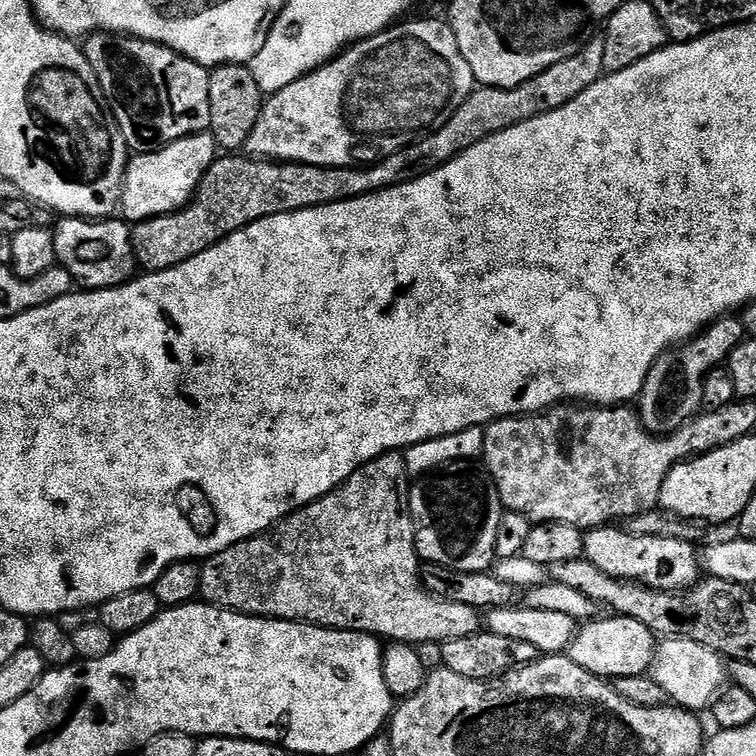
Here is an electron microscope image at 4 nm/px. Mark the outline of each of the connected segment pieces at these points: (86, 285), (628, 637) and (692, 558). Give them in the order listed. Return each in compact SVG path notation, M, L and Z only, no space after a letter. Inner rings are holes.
M79 216L60 218L55 221L51 234L57 265L67 270L81 289L121 288L137 275L132 228L123 219L82 220Z
M615 614L609 620L597 618L585 623L572 640L567 656L591 676L615 678L617 676L642 676L651 669L656 659L657 637L642 622Z
M616 526L589 529L584 535L584 556L600 570L619 580L635 580L662 592L687 591L699 581L702 562L691 541L661 536L630 535Z

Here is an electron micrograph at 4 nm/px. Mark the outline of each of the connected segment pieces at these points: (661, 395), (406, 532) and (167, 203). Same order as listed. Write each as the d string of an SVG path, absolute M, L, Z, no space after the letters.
M729 314L709 324L691 340L673 347L658 357L638 397L640 420L648 432L656 436L669 436L684 424L701 415L704 403L704 377L727 361L728 355L746 339L743 319Z
M387 452L366 462L333 492L285 516L261 536L238 542L203 561L200 596L218 608L229 608L247 616L289 620L343 632L365 632L397 644L444 645L454 638L477 636L482 630L481 609L440 600L424 589L409 491L408 467L400 452Z
M211 131L187 136L156 152L133 155L124 175L124 189L120 199L119 211L123 219L137 225L143 220L165 216L191 204L206 170L210 170L217 158L218 145Z

